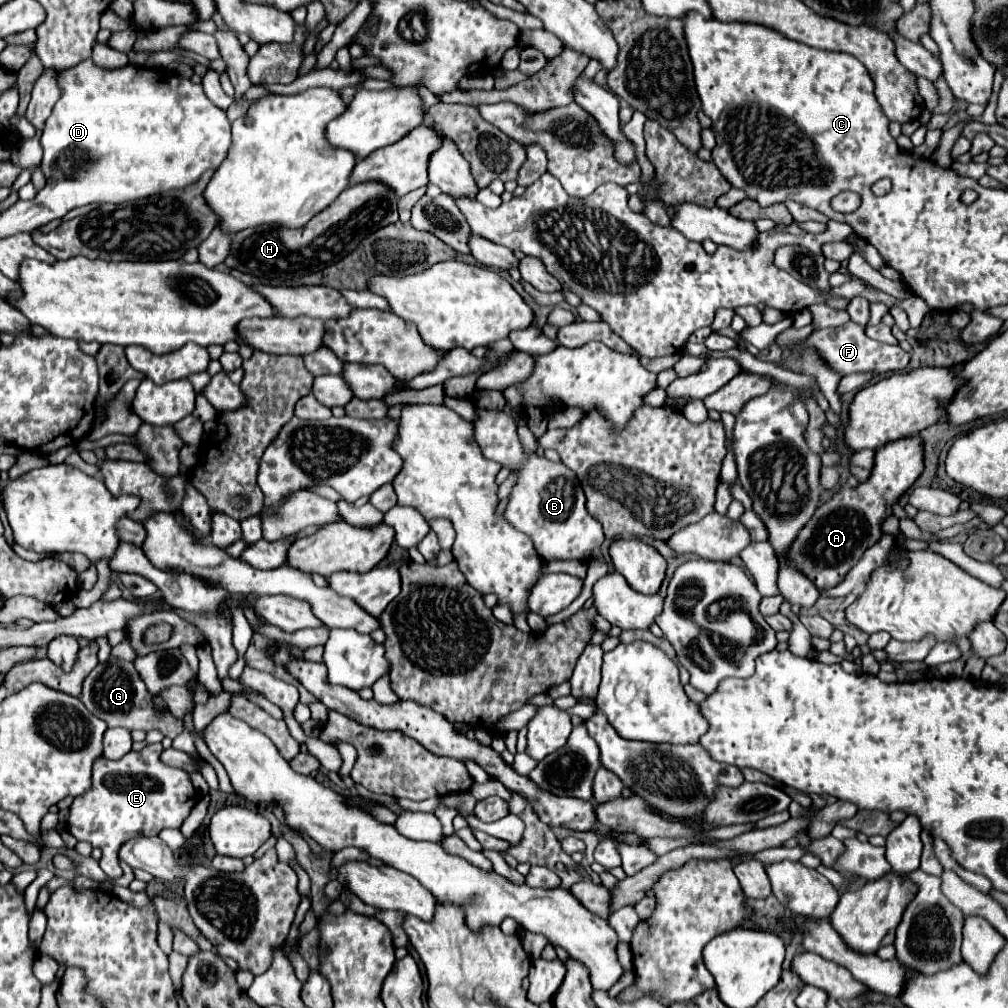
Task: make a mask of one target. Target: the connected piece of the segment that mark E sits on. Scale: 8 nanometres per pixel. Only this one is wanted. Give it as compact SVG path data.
M156 743L139 753L131 751L120 761L98 757L94 761L92 787L70 805L68 831L78 841L88 841L92 847L102 849L100 867L108 877L118 877L122 873L118 865L118 849L122 841L128 841L130 837L154 837L164 827L180 827L200 797L196 789L190 787L186 771L158 761L160 751L162 745Z

